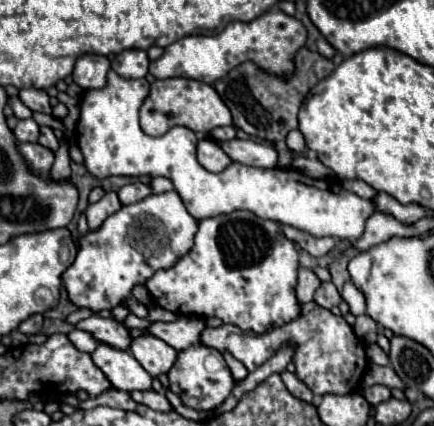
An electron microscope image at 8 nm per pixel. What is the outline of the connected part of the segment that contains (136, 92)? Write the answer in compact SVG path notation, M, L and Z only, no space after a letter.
M110 69L104 89L90 89L82 95L76 141L84 153L84 165L94 177L168 177L188 213L196 219L246 209L262 219L292 225L314 237L332 235L352 241L364 233L364 223L374 213L372 201L346 191L338 179L316 181L296 169L258 169L242 163L232 163L222 173L210 173L196 159L198 137L190 129L172 127L162 137L146 135L138 123L138 109L148 91L150 83L146 79L122 79Z

